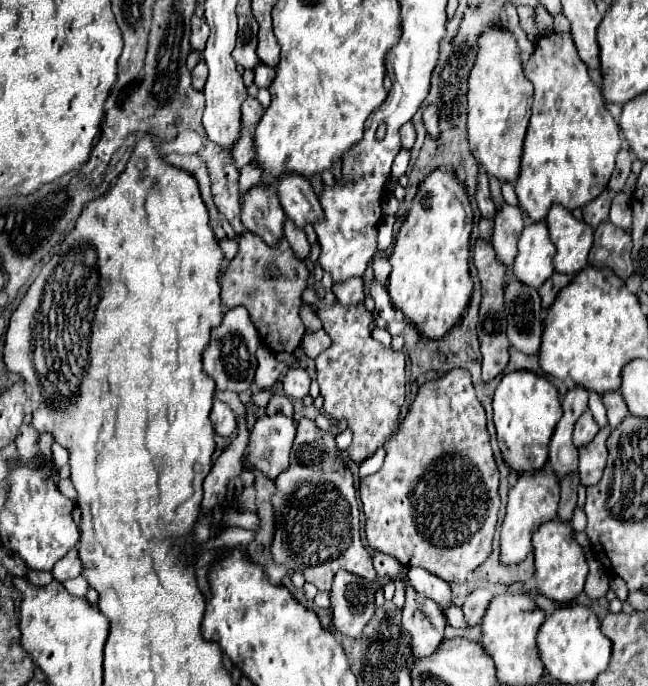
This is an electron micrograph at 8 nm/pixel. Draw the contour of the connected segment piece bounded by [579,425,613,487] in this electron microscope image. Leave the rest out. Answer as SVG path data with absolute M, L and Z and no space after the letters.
M611 425L601 427L595 439L591 441L591 445L583 445L583 449L579 449L579 475L581 475L581 483L587 487L595 485L603 475L607 463L605 441L611 435L611 431L613 431Z

